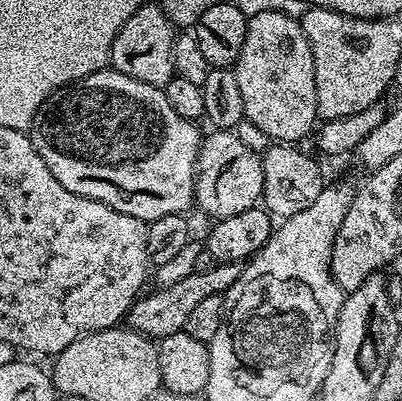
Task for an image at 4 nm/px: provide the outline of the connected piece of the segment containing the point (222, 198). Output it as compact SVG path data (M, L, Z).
M214 130L198 149L198 171L194 173L194 204L202 207L215 221L232 214L244 214L262 199L264 170L257 151L240 140L237 131Z

